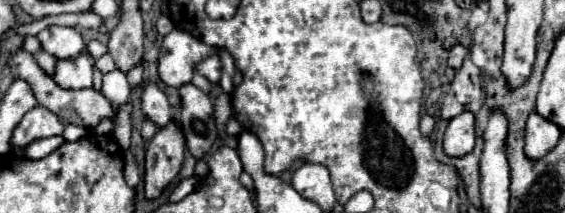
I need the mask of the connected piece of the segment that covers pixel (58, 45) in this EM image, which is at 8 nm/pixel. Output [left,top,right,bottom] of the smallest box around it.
[37,25,85,59]

